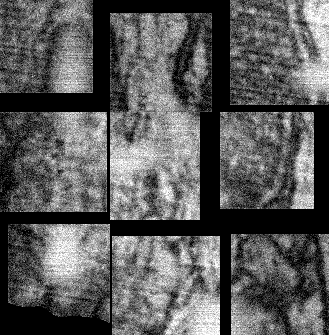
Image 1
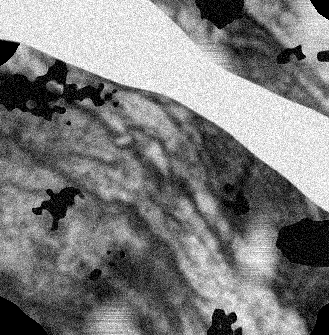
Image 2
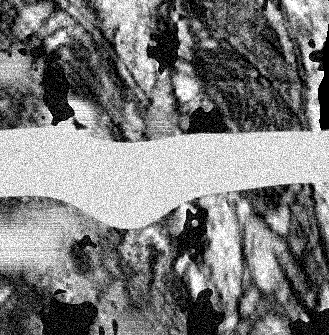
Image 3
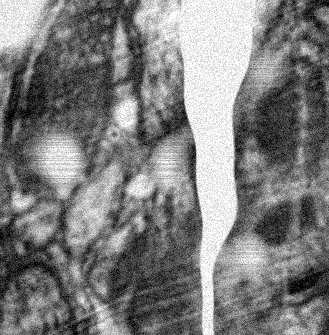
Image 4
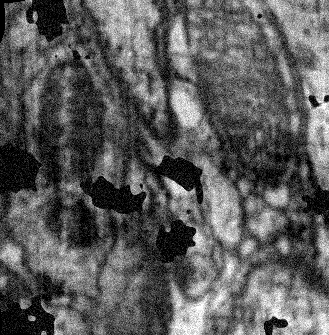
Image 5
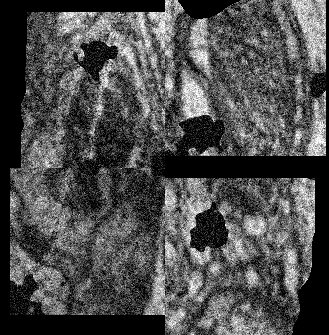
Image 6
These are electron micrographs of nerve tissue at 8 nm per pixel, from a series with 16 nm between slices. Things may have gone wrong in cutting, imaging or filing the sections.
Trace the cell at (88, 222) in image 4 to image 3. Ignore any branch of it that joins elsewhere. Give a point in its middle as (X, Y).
(221, 237)

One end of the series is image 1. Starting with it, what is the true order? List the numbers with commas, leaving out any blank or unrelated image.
1, 2, 3, 4, 5, 6

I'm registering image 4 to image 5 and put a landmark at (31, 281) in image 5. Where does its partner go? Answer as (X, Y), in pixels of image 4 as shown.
(323, 279)

